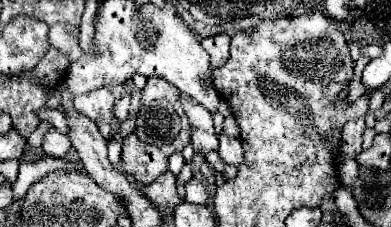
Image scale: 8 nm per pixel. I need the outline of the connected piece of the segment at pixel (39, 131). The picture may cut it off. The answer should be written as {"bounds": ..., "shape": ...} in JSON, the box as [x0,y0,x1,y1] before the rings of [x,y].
{"bounds":[26,122,52,148],"shape":[[[42,122],[27,139],[26,148],[40,148],[44,134],[46,133],[46,130],[50,130],[50,128],[52,128],[50,122]]]}

